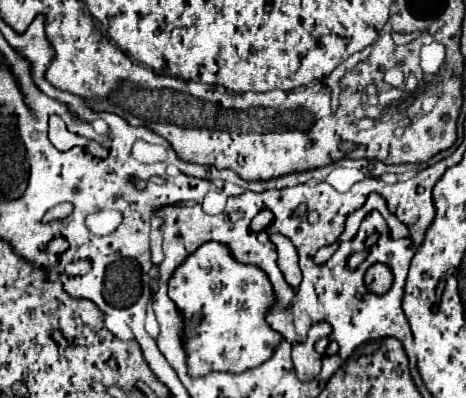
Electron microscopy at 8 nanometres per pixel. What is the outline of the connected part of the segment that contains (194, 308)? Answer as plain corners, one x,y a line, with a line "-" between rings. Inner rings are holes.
203,242
195,252
191,252
171,274
169,282
169,298
173,300
177,312
183,316
183,350
187,354
187,366
191,378
199,378
199,374
209,372
233,372
241,374
249,368
255,368
269,360
279,346
281,334
273,330
265,316
271,310
271,306
277,302
273,284
269,276
255,264
243,264
237,262
231,256
231,250
221,242
-
191,318
199,318
193,336
191,336

